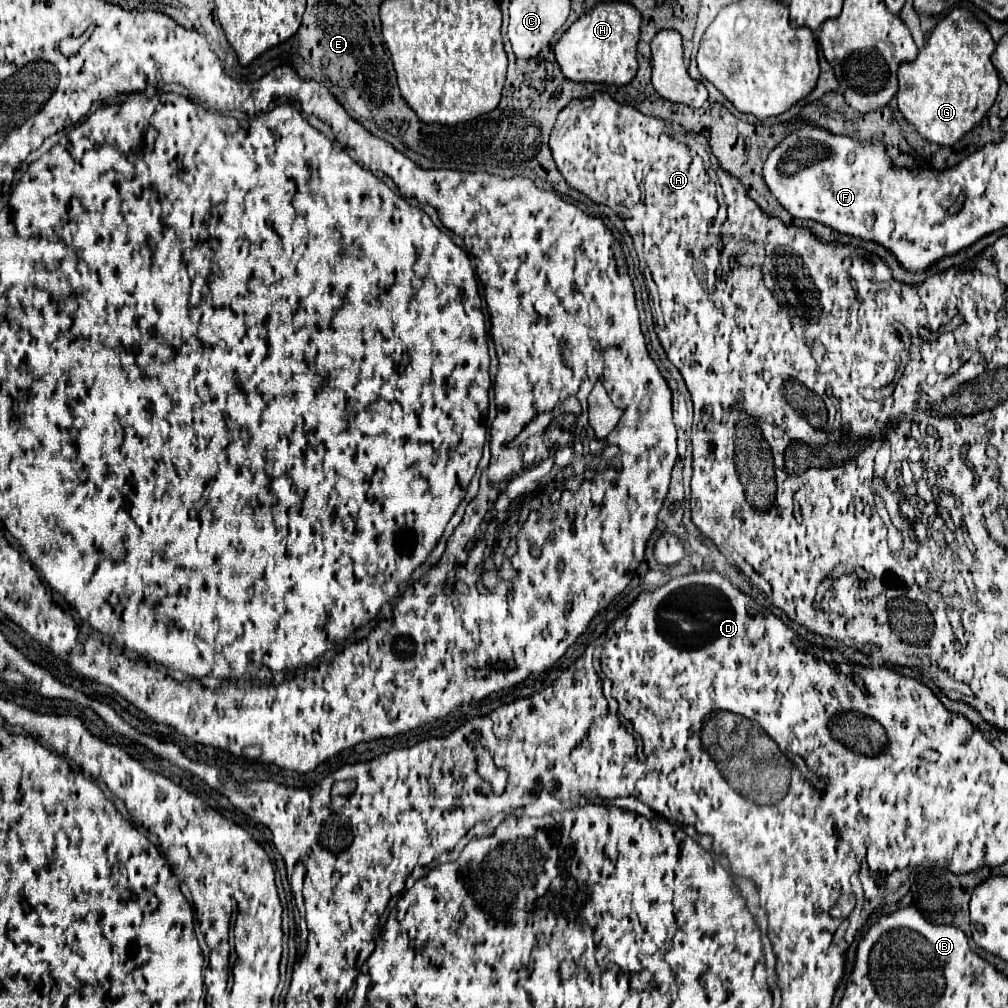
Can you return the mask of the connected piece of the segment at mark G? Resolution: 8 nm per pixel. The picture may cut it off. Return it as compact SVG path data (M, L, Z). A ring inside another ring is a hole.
M954 8L936 24L934 32L926 38L924 48L918 52L918 58L912 64L902 64L898 68L898 84L900 84L896 94L898 110L922 138L926 138L932 144L952 146L976 124L980 124L980 120L988 114L988 110L996 102L1000 88L998 72L990 62L994 46L996 44L982 22L978 22L968 10Z

